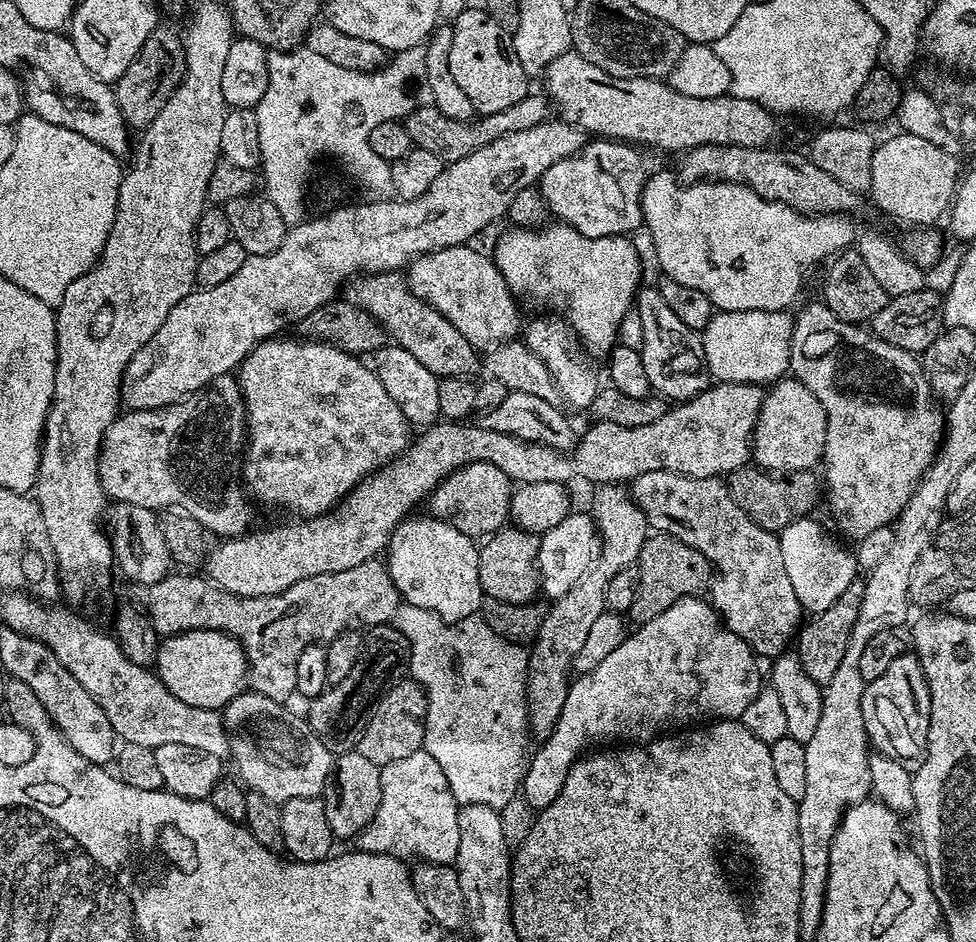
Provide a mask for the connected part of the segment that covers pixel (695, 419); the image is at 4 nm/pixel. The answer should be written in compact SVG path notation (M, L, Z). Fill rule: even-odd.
M716 382L691 400L669 407L662 414L662 418L658 418L658 422L650 422L646 426L627 428L614 426L614 422L597 420L585 436L583 433L577 439L571 450L551 448L545 444L531 444L510 434L502 434L498 430L481 428L476 422L429 424L421 431L424 433L417 440L415 437L409 443L408 449L402 455L385 464L367 480L355 484L331 512L300 518L295 521L297 524L284 524L281 528L270 529L269 532L253 531L251 534L234 536L217 543L216 548L208 555L206 576L223 592L239 596L269 596L278 594L294 586L294 582L302 582L302 578L310 578L314 574L334 574L338 570L351 570L354 566L362 566L362 562L377 559L387 549L392 531L402 518L409 515L408 508L414 507L423 496L424 499L429 497L451 472L474 462L490 462L490 466L498 466L498 470L502 470L502 474L506 474L508 479L516 484L558 482L567 485L568 480L589 480L592 486L599 486L631 482L636 477L650 474L654 470L677 472L694 478L720 478L725 474L737 472L749 463L752 455L752 431L756 429L756 419L764 401L764 394L765 389L758 384Z

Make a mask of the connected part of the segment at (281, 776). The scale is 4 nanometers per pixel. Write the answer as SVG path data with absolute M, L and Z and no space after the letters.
M245 690L235 696L222 710L224 728L228 732L228 750L230 761L236 767L235 775L249 790L262 794L267 800L277 804L289 801L290 798L318 798L324 790L325 782L332 772L333 753L322 746L318 734L308 725L303 715L295 716L290 709L284 708L281 701L271 700L262 694Z

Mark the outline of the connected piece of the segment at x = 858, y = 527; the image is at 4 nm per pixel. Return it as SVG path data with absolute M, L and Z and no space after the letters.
M816 302L795 313L792 321L790 372L826 410L822 484L828 487L828 508L837 526L851 538L889 527L935 460L946 431L945 413L935 404L923 363L913 353L879 340L867 327L842 322L823 302Z

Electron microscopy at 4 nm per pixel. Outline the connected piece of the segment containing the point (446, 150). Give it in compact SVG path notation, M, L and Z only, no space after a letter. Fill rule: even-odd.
M530 94L526 98L522 98L522 102L514 102L514 106L510 106L510 110L498 110L498 114L480 116L469 121L447 117L442 110L433 106L419 108L406 118L406 127L415 147L430 150L440 157L444 164L453 164L466 158L466 154L470 154L506 134L514 134L514 130L530 130L530 126L538 126L543 120L549 119L549 101L543 95L540 96Z

